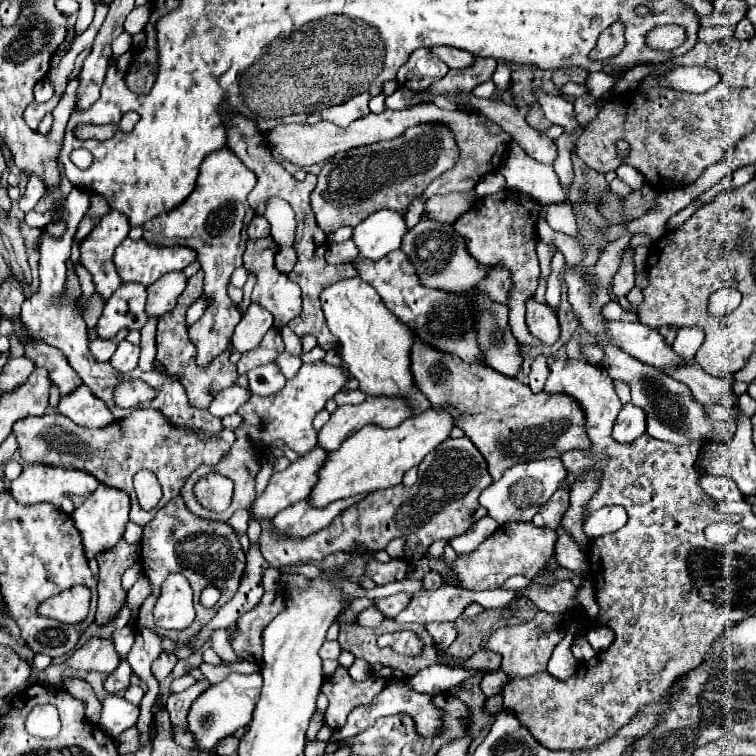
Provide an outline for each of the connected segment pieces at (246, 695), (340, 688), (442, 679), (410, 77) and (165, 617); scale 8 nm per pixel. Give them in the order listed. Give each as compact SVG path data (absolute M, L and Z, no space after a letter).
M230 674L218 684L212 684L208 690L204 690L196 700L194 706L190 706L188 714L188 730L192 732L194 744L202 746L200 750L212 752L222 738L228 734L234 734L238 728L244 728L250 724L252 710L258 702L258 694L262 688L262 676L256 674Z
M338 668L331 678L327 678L321 692L328 698L328 707L324 713L324 723L332 728L342 728L346 716L356 706L368 704L380 690L384 688L384 680L378 676L370 676L364 682L354 682L346 668Z
M434 664L434 666L420 670L412 678L402 680L402 682L406 682L406 686L410 686L412 690L428 692L430 696L438 696L438 694L458 686L462 680L472 678L472 676L482 678L484 674L478 670L464 670L464 668L450 668L444 664Z
M418 48L398 70L398 84L410 90L426 90L448 72L448 66L432 56L428 48Z
M170 574L162 582L160 596L154 604L154 624L170 630L188 628L194 620L192 590L182 574Z

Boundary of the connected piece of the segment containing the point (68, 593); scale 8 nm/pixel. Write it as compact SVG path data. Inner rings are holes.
M72 586L54 597L40 604L38 614L50 616L62 623L75 623L75 619L82 621L88 616L90 590L86 586Z

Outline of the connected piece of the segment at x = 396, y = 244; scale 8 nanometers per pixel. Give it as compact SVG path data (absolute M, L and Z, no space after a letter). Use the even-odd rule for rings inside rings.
M380 210L354 228L354 242L360 250L360 258L380 260L400 248L406 232L404 214L398 214L396 210Z

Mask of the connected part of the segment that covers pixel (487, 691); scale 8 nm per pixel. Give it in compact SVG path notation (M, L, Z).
M501 669L487 673L480 682L480 688L487 697L501 693L509 677Z

